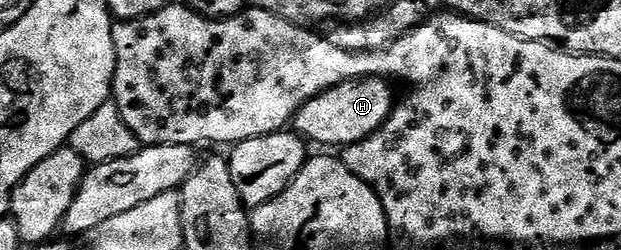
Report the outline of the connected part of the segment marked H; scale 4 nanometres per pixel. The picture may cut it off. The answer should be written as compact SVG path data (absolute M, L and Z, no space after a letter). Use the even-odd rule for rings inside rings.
M376 76L367 78L352 78L350 82L341 82L332 86L319 96L307 100L297 110L295 119L296 133L305 139L306 143L318 142L321 146L337 146L344 148L370 138L393 112L395 97L388 81Z

